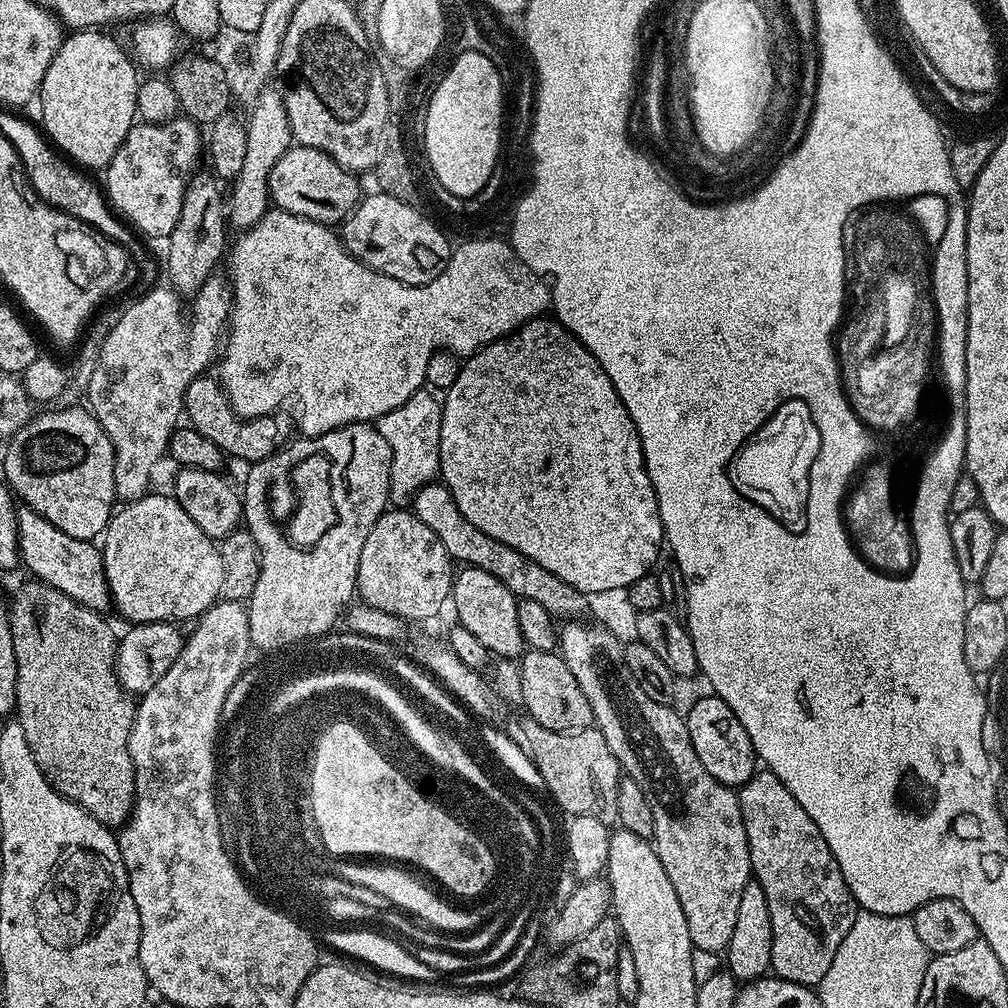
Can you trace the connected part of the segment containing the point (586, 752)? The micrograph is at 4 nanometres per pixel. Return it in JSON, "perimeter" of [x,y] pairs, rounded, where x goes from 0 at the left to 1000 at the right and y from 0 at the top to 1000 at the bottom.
{"perimeter":[[[520,712],[520,715],[506,728],[506,734],[528,753],[548,794],[553,790],[560,790],[558,786],[562,786],[562,790],[565,790],[565,786],[607,786],[605,792],[599,792],[593,798],[589,796],[587,800],[577,802],[575,796],[575,802],[567,809],[593,812],[602,817],[612,814],[613,784],[617,763],[609,752],[605,740],[601,740],[601,732],[595,730],[594,722],[590,720],[574,722],[564,729],[563,726],[542,724],[542,720],[538,720],[532,714]]]}

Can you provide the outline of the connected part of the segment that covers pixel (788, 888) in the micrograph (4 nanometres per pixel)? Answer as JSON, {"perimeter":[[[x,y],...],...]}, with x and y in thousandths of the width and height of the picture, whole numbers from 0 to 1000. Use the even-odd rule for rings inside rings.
{"perimeter":[[[751,764],[732,783],[732,789],[736,815],[740,819],[740,835],[744,839],[746,868],[749,876],[754,877],[760,887],[760,899],[764,899],[765,963],[775,972],[812,978],[815,970],[819,970],[819,962],[823,962],[823,954],[827,954],[827,946],[831,946],[835,931],[839,931],[839,927],[843,927],[843,919],[847,919],[847,911],[851,907],[847,887],[843,887],[843,879],[839,879],[839,871],[835,871],[835,863],[831,863],[831,851],[823,847],[823,839],[819,839],[815,823],[808,819],[804,808],[800,808],[800,804],[792,800],[788,788],[784,788],[784,784],[776,780],[768,767]]]}

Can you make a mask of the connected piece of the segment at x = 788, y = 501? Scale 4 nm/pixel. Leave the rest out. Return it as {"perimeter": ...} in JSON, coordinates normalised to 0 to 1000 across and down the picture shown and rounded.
{"perimeter":[[[778,393],[746,429],[738,429],[738,437],[722,448],[722,456],[718,456],[718,476],[722,476],[722,484],[738,496],[738,500],[746,500],[746,504],[754,504],[770,524],[774,524],[774,532],[802,532],[802,397],[798,393]]]}

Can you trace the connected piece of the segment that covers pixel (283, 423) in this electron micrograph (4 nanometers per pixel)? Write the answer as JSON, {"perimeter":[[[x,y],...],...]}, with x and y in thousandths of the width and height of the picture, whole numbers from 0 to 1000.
{"perimeter":[[[203,371],[188,379],[183,392],[182,412],[192,428],[208,435],[208,438],[215,440],[219,448],[227,453],[235,452],[238,456],[246,456],[245,458],[262,456],[286,439],[292,429],[291,414],[289,417],[286,413],[271,411],[239,415],[231,410],[226,393],[218,384],[217,376],[210,374],[209,377],[208,374],[209,372]]]}

